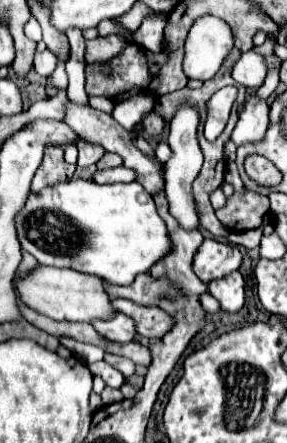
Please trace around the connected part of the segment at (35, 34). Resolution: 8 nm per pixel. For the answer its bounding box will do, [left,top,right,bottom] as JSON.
[24,17,42,43]

